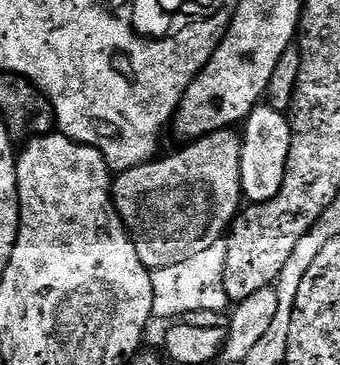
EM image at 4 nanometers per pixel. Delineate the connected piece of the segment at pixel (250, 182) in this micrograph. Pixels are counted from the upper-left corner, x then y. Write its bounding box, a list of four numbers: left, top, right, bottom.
[240,104,292,204]

